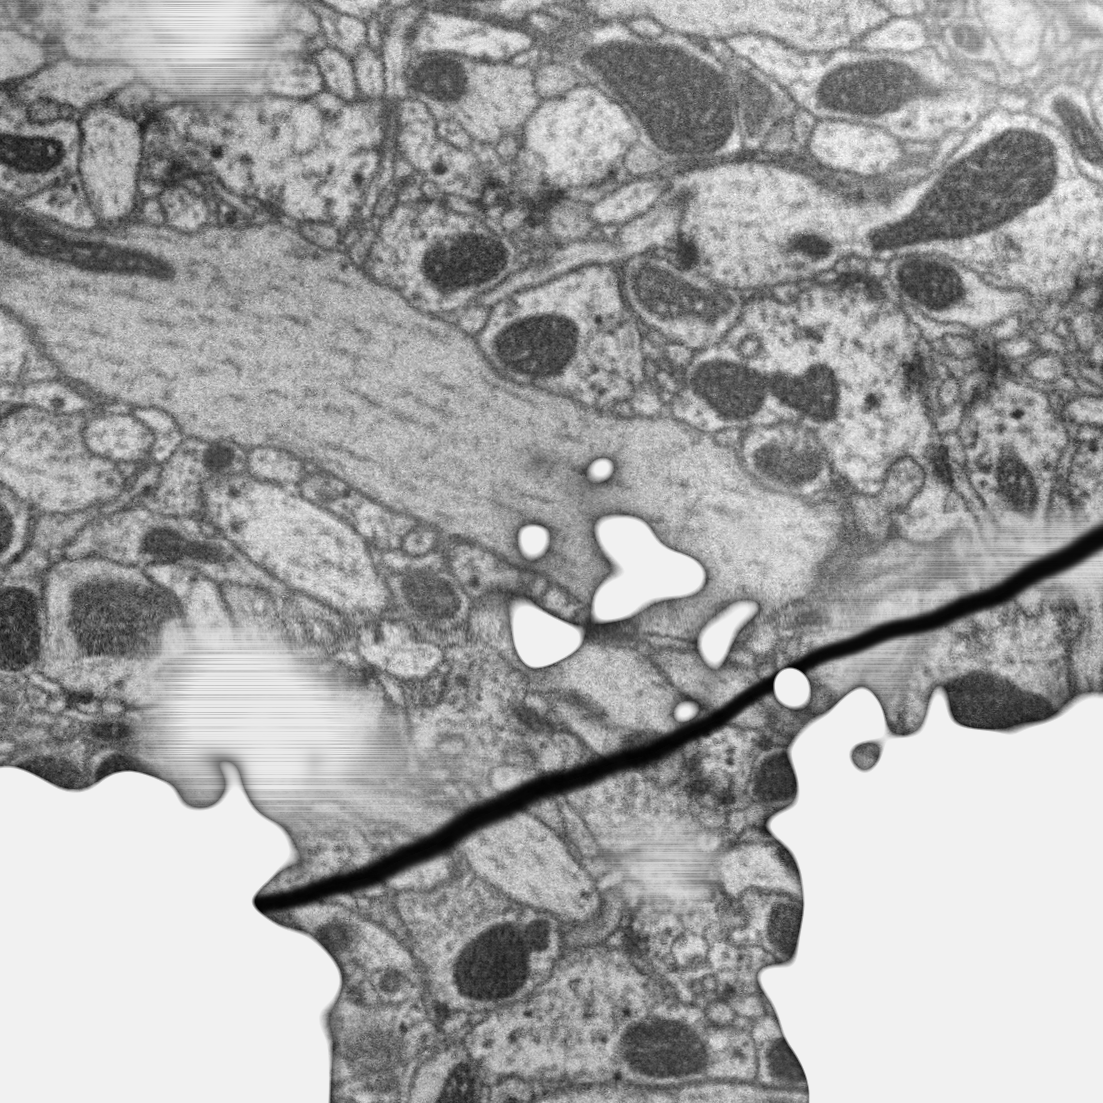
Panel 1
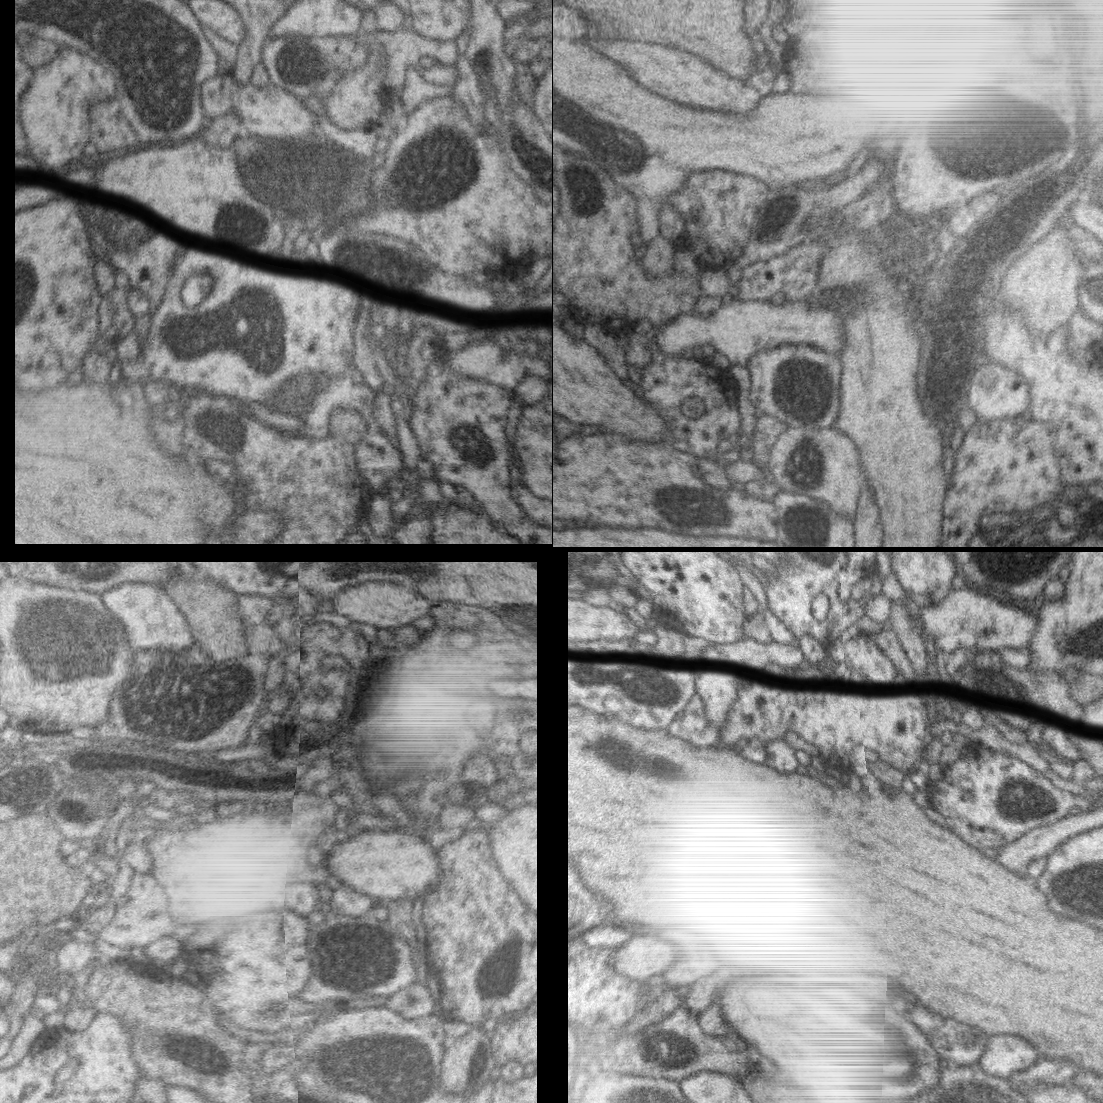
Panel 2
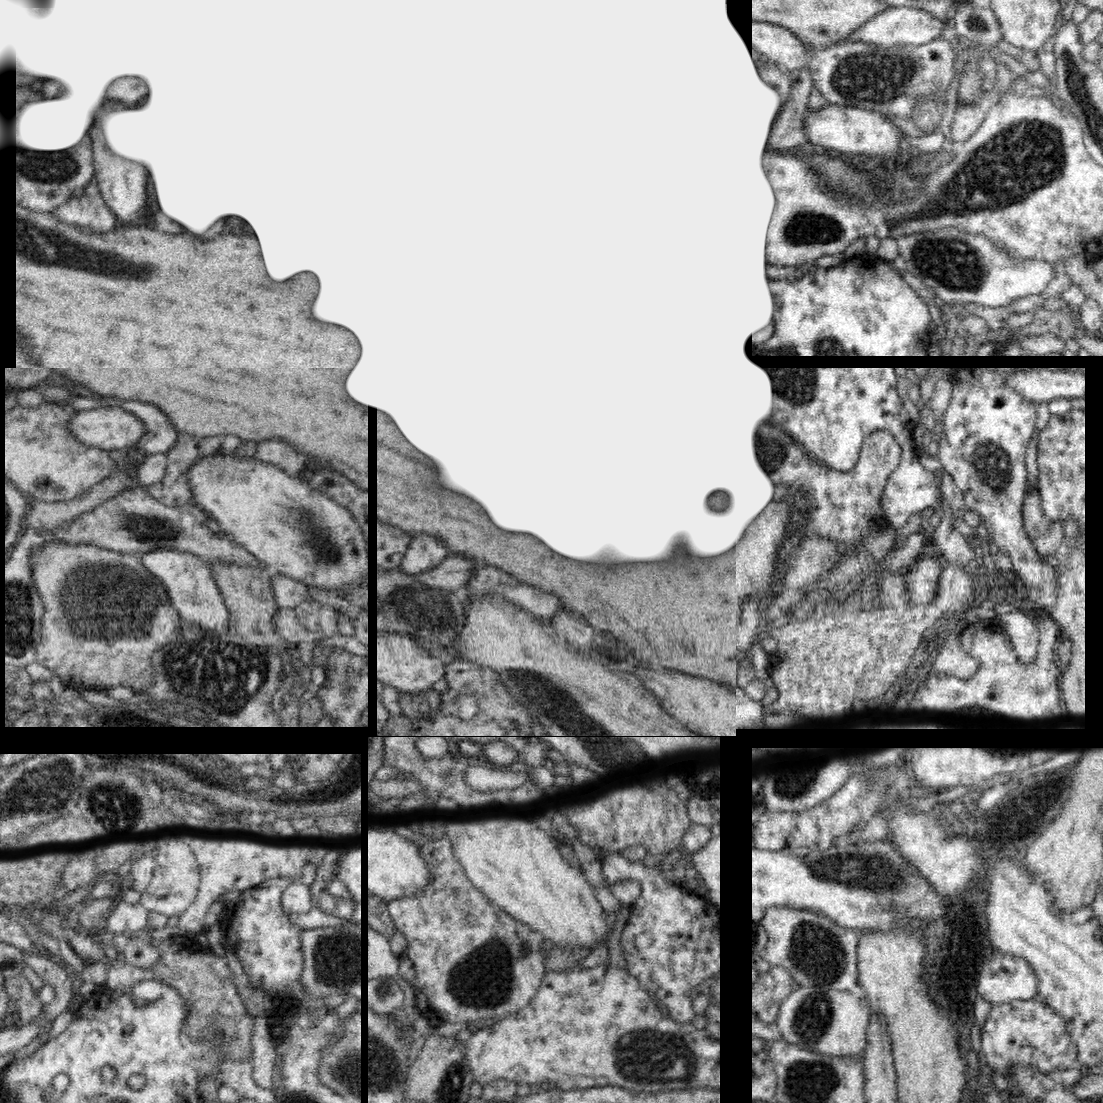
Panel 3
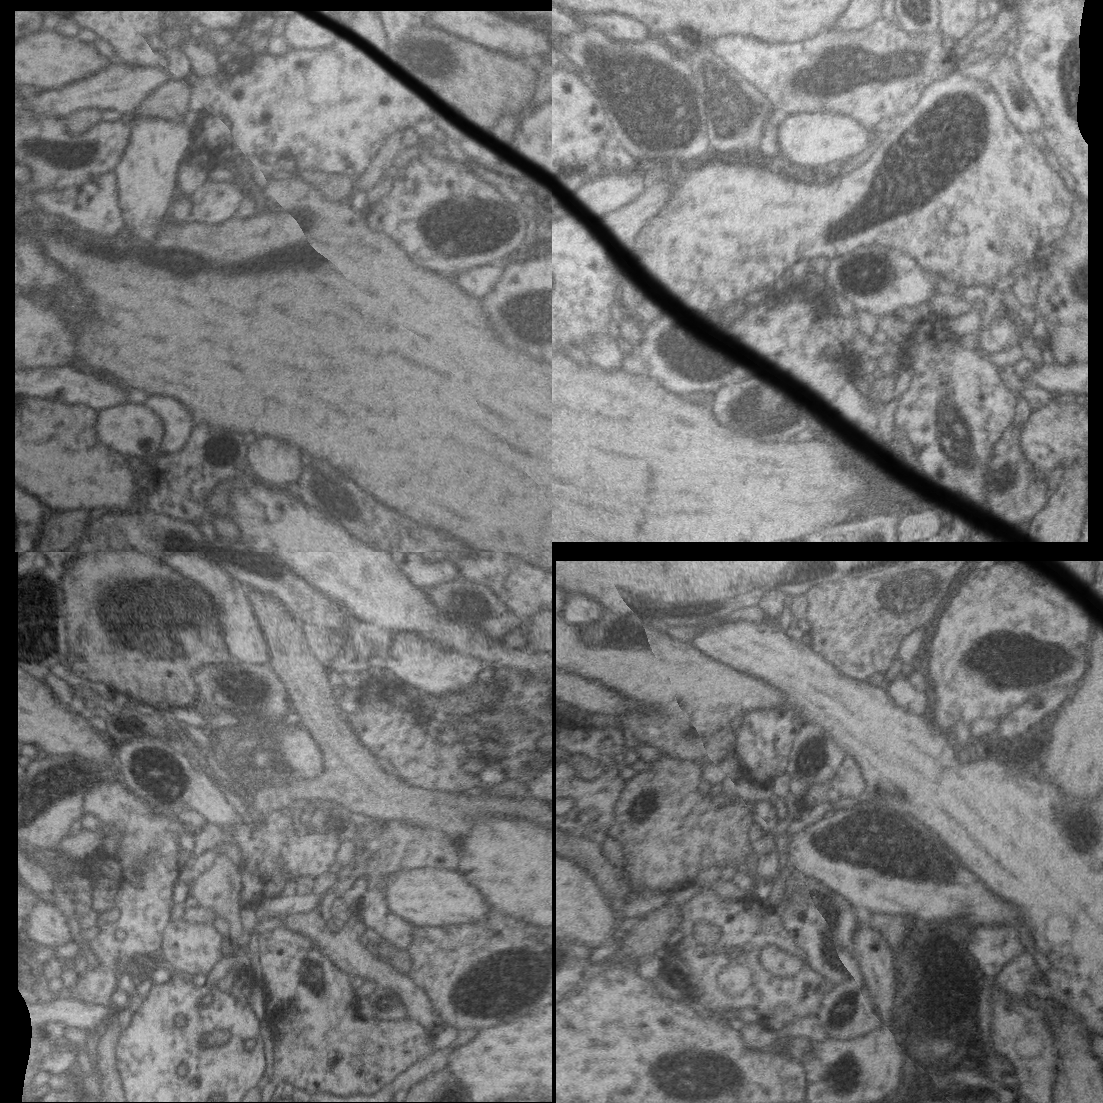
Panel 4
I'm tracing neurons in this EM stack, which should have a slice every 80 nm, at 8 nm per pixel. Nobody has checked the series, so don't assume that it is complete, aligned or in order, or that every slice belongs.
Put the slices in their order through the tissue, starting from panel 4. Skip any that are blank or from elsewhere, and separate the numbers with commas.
4, 1, 3, 2

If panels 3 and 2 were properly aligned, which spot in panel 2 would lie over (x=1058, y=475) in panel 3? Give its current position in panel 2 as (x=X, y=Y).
(x=545, y=456)

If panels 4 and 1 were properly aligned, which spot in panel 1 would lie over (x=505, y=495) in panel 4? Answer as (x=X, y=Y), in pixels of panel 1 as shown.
(x=490, y=482)

